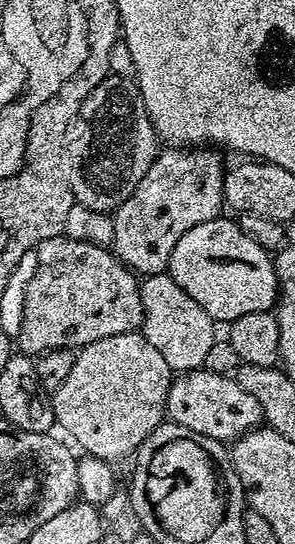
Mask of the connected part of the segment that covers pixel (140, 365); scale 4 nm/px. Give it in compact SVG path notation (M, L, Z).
M138 331L100 337L100 341L92 341L75 354L72 370L68 372L64 385L52 393L57 426L62 426L87 455L109 461L117 461L125 455L133 456L143 441L167 418L166 402L171 378L168 361L164 361L160 352Z

